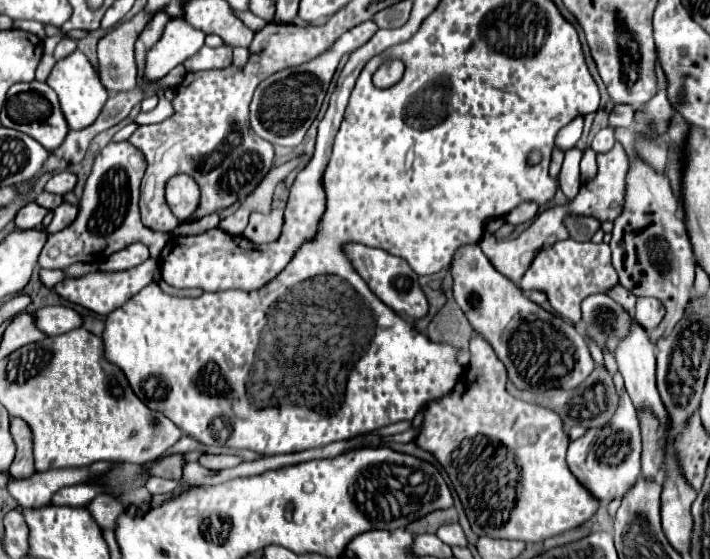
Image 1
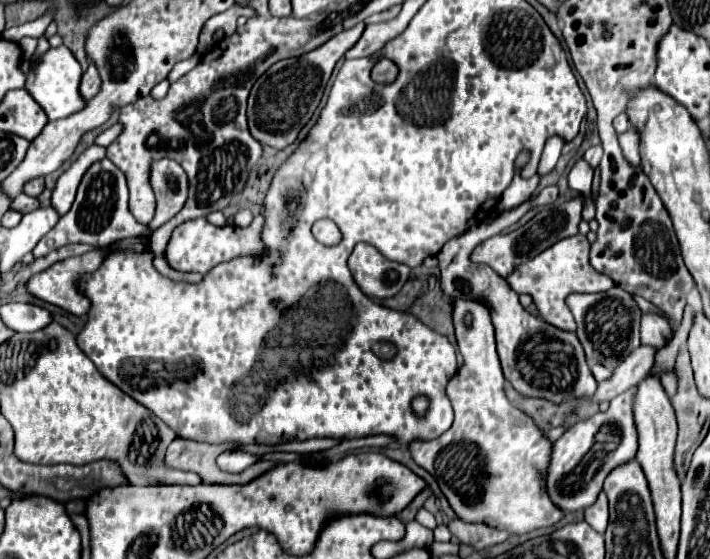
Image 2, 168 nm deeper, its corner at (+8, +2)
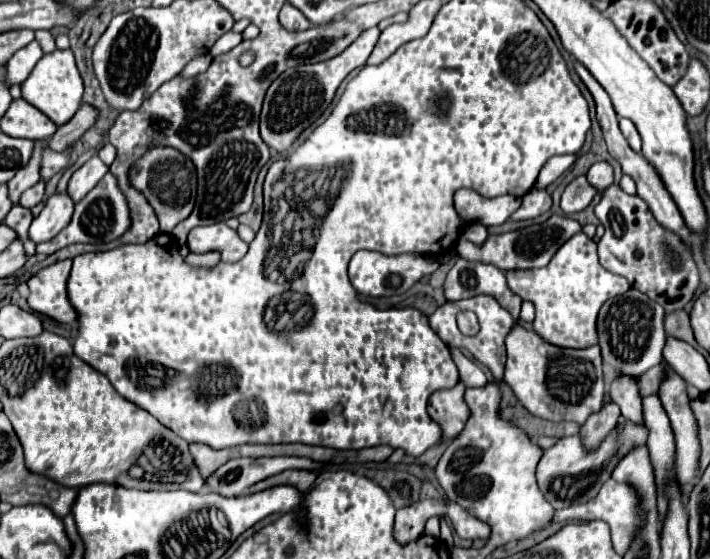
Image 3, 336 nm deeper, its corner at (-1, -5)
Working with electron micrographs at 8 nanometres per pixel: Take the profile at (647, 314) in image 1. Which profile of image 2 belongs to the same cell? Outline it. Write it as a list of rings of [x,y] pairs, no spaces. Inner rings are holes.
[[[645,313],[641,319],[641,341],[643,345],[653,345],[657,351],[665,347],[671,341],[673,333],[669,329],[669,323],[663,317],[657,317],[653,313]]]

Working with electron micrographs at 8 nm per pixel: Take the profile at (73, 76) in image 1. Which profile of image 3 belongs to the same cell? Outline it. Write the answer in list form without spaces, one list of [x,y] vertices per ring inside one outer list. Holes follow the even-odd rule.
[[[54,50],[52,54],[42,56],[22,84],[22,98],[28,100],[32,106],[36,106],[40,112],[44,112],[56,126],[66,124],[74,116],[78,104],[82,104],[82,94],[84,94],[84,82],[76,68],[72,50]]]

